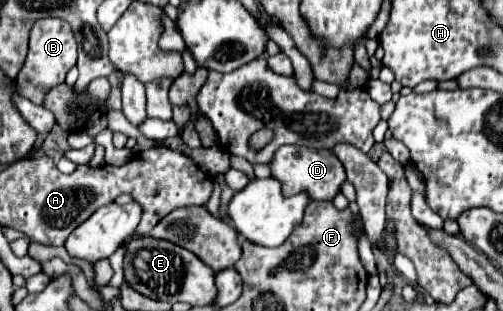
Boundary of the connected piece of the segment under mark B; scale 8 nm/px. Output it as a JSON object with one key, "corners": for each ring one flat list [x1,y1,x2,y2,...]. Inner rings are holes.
{"corners":[[40,19,30,29,30,51,24,61,24,67,20,69,16,83,20,87,20,95,28,97,32,103,40,105,44,93,62,83,66,73,76,65,76,41,72,35,72,29,62,19]]}

